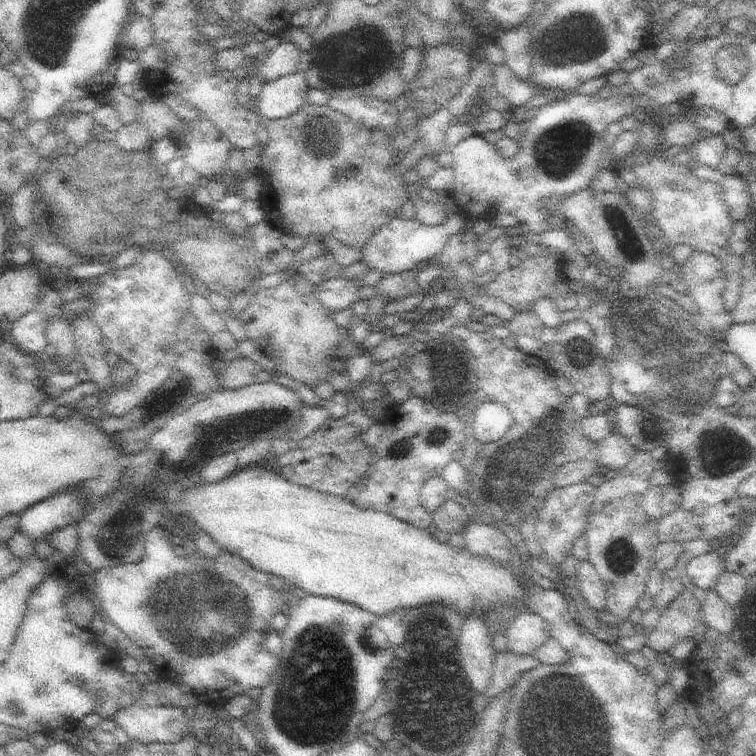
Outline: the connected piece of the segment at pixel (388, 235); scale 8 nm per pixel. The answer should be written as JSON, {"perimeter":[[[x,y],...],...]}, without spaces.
{"perimeter":[[[395,216],[391,222],[381,226],[369,242],[363,248],[361,262],[367,266],[367,270],[375,270],[383,276],[387,274],[399,274],[399,272],[415,272],[415,266],[421,262],[427,262],[429,258],[445,252],[449,246],[449,240],[455,238],[457,226],[455,220],[449,220],[445,226],[427,226],[413,220],[403,220],[401,216]]]}

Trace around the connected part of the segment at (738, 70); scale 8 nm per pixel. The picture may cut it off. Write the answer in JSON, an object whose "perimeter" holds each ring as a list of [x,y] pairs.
{"perimeter":[[[721,46],[715,54],[717,76],[725,86],[735,86],[747,74],[747,56],[741,46]]]}

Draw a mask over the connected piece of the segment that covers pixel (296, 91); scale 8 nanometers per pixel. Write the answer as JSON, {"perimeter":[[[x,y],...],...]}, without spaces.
{"perimeter":[[[301,72],[261,82],[261,92],[257,96],[257,112],[261,120],[267,124],[291,116],[307,102],[307,90],[309,86]]]}

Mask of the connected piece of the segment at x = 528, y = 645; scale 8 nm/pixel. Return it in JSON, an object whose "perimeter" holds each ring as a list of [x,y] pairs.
{"perimeter":[[[523,610],[509,622],[507,648],[519,656],[531,656],[549,638],[547,622],[539,614]]]}

